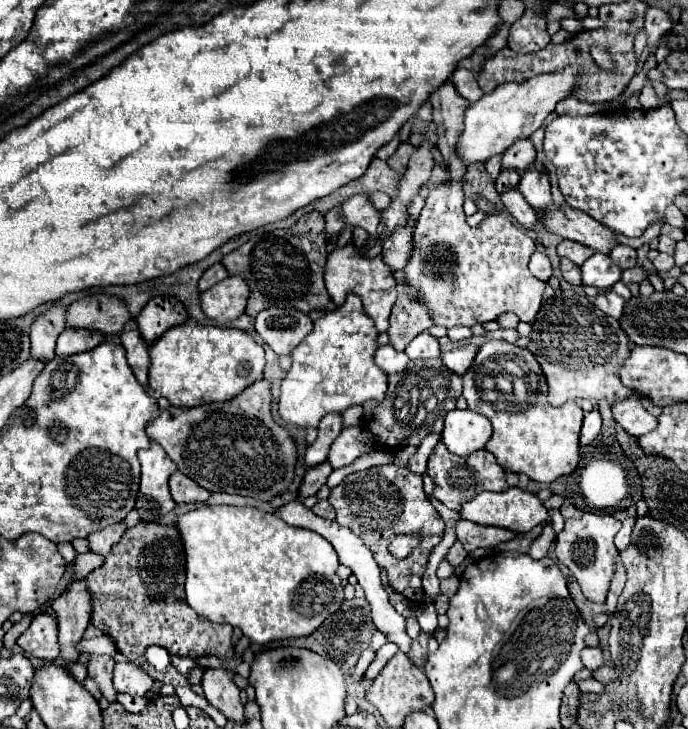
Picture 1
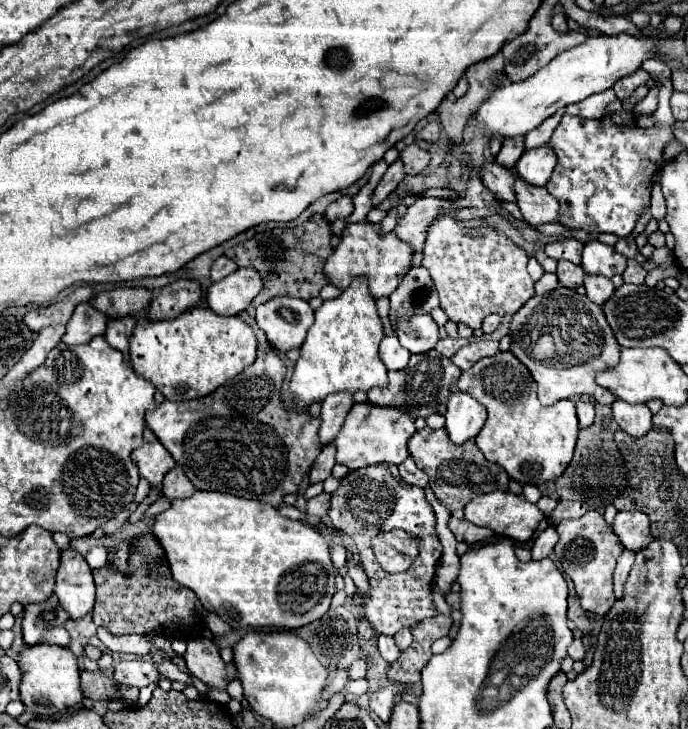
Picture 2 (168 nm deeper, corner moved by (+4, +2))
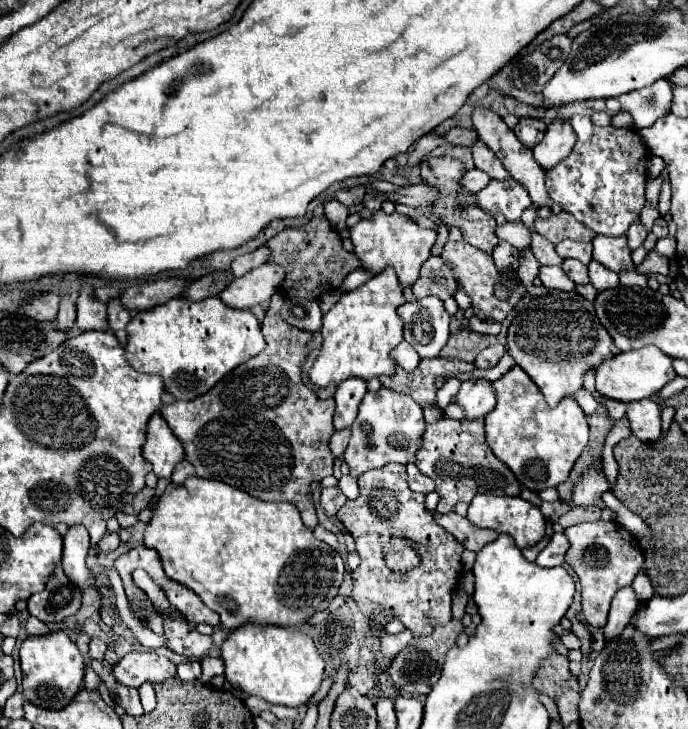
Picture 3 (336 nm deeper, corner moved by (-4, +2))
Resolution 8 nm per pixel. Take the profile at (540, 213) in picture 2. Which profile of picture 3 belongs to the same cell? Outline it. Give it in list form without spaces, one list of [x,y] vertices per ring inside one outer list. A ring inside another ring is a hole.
[[[476,109],[474,115],[472,115],[472,121],[474,121],[474,127],[478,131],[478,137],[480,141],[484,141],[494,153],[496,157],[502,161],[502,165],[508,169],[508,173],[528,191],[532,203],[536,203],[538,207],[552,207],[552,199],[548,195],[548,189],[544,185],[544,169],[534,161],[532,157],[532,149],[520,145],[520,141],[516,139],[516,135],[512,133],[512,129],[506,127],[506,123],[494,113],[494,111],[488,111],[488,109]]]

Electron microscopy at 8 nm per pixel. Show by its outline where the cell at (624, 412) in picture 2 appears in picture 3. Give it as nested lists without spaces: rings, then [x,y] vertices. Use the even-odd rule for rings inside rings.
[[[640,399],[628,403],[626,417],[630,421],[630,431],[644,443],[654,443],[660,437],[662,413],[652,399]]]

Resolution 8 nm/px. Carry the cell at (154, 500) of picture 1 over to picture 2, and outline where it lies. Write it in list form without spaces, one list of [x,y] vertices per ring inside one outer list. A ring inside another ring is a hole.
[[[146,427],[142,447],[132,451],[132,461],[140,469],[140,477],[144,477],[152,487],[162,487],[164,475],[176,465],[168,449],[158,441],[158,437]]]

